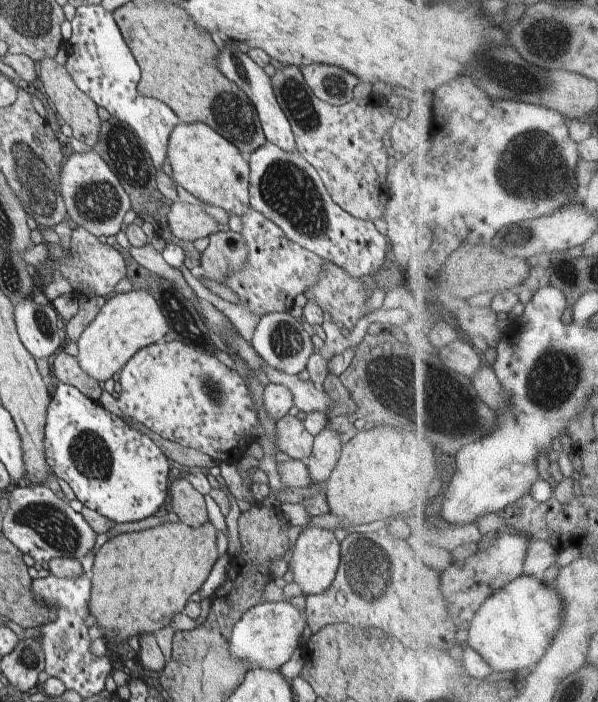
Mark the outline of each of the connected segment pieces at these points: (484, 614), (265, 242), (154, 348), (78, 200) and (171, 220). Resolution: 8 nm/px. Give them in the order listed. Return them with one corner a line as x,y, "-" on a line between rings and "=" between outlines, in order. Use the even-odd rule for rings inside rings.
524,574
497,592
478,612
469,629
470,645
484,654
496,671
522,672
538,666
564,628
568,606
558,586
546,585
538,576
=
252,207
241,216
241,221
240,234
248,244
248,260
238,272
230,274
224,284
238,296
239,304
248,306
255,315
290,311
293,304
301,300
306,288
320,280
327,261
300,245
292,248
283,230
=
182,339
162,340
138,350
118,374
118,382
121,391
116,400
116,408
122,412
122,416
130,416
161,438
203,452
220,464
226,462
236,465
258,435
256,428
259,420
254,410
255,404
238,371
224,365
204,348
187,344
=
76,152
66,158
60,172
60,188
66,206
67,221
72,227
82,227
94,236
115,236
120,232
126,212
132,209
131,198
118,177
97,152
=
182,201
172,203
167,214
167,224
176,238
189,242
223,229
202,206

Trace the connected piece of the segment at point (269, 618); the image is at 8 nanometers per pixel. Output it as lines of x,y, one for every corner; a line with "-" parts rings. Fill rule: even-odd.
290,600
253,606
234,623
229,639
230,654
246,660
253,668
278,671
290,660
294,650
300,648
300,636
308,627
306,612
304,615

